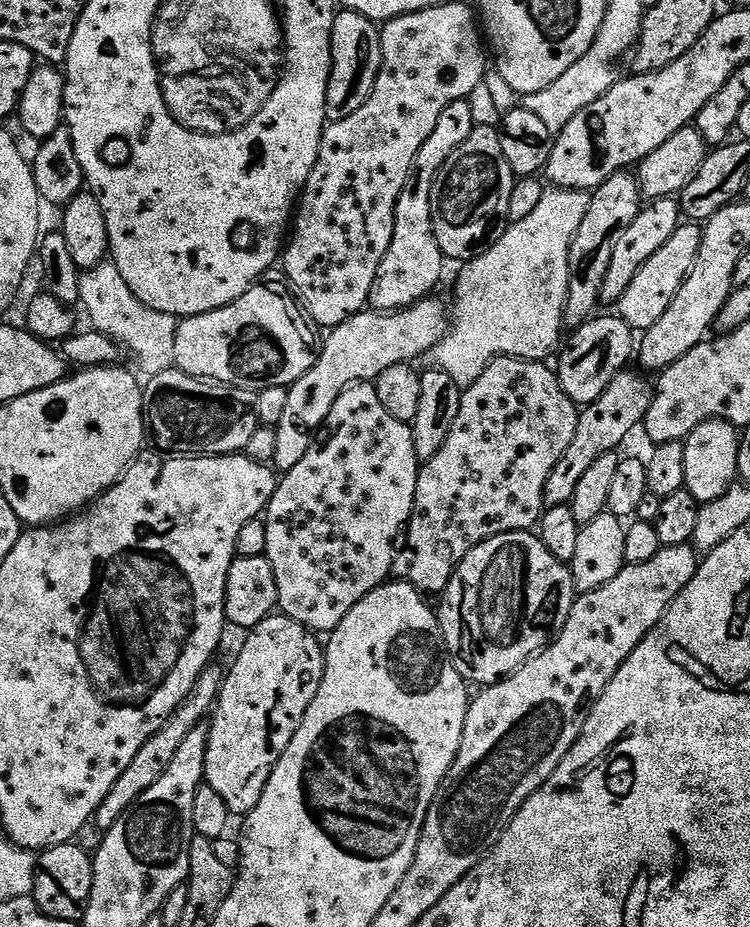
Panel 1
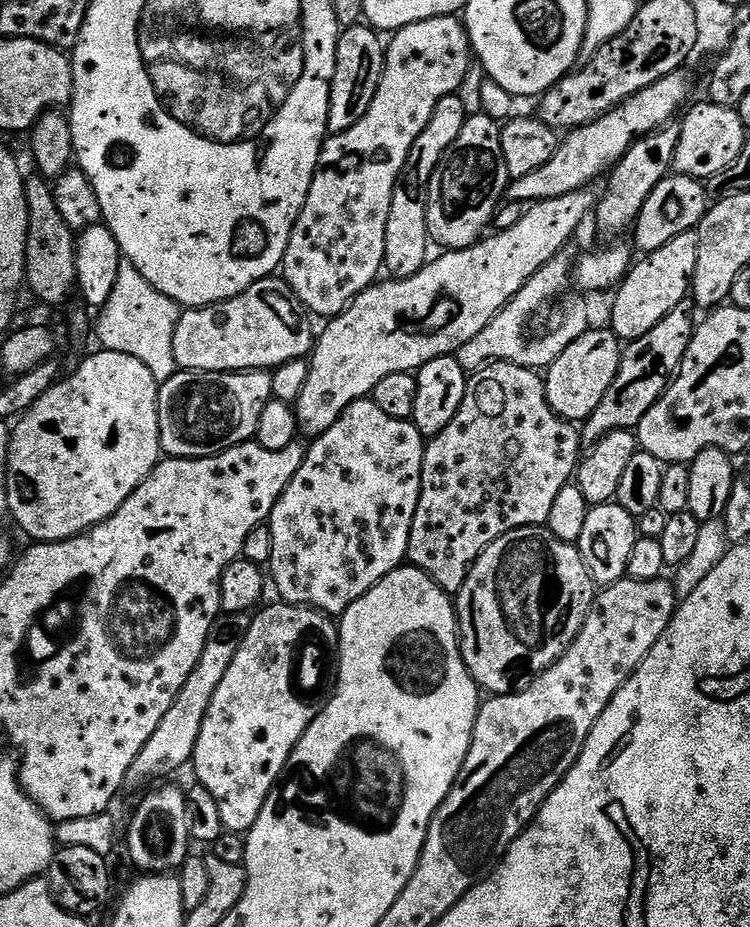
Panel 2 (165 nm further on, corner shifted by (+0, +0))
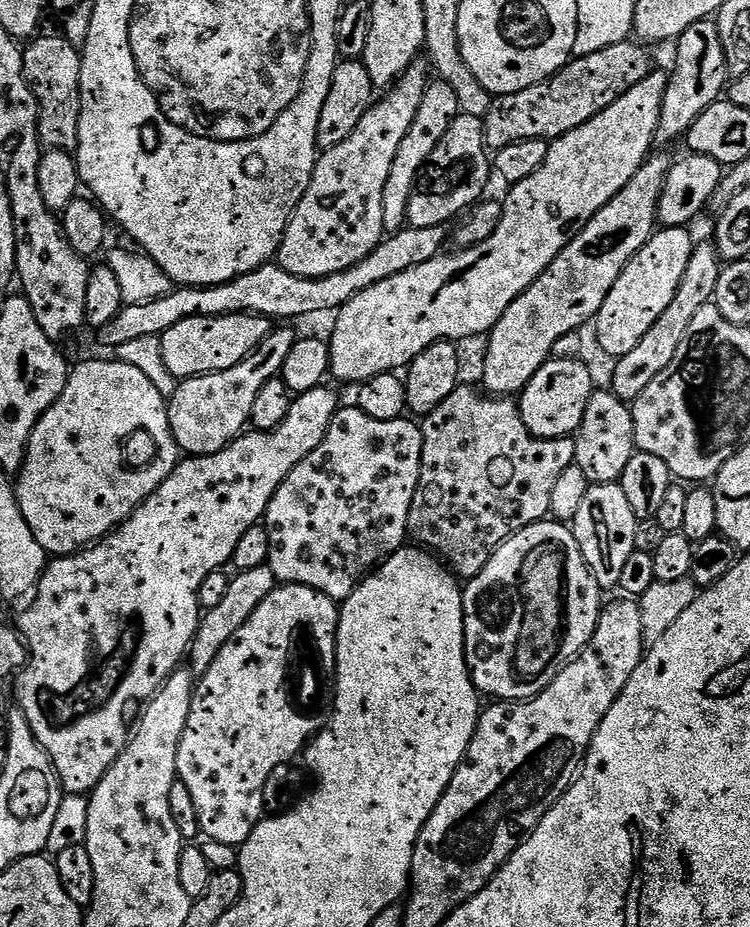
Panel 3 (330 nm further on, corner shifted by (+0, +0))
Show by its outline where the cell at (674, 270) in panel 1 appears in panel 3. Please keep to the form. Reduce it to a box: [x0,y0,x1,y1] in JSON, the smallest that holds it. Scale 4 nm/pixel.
[594,227,694,358]

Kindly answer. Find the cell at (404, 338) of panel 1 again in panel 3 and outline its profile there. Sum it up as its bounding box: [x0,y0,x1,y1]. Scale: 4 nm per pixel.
[328,70,668,386]

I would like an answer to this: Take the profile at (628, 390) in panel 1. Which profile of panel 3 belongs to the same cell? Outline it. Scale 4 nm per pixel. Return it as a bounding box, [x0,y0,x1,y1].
[610,243,721,401]

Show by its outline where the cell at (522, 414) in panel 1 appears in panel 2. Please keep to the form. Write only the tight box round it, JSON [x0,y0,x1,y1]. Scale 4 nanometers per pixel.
[407,362,582,594]

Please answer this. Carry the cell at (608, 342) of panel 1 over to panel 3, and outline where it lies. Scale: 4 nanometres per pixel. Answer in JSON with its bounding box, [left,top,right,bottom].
[519,359,594,440]

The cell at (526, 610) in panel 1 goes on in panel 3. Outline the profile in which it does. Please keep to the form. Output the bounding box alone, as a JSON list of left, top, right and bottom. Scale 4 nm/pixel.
[463,518,602,702]

